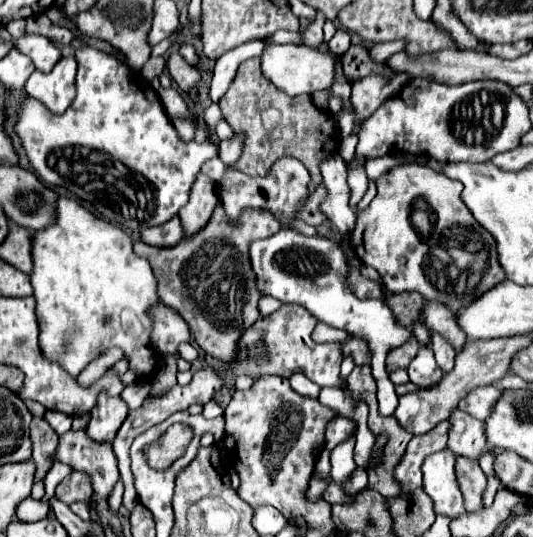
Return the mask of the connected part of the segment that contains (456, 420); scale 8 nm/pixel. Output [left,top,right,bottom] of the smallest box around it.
[449,411,489,459]

